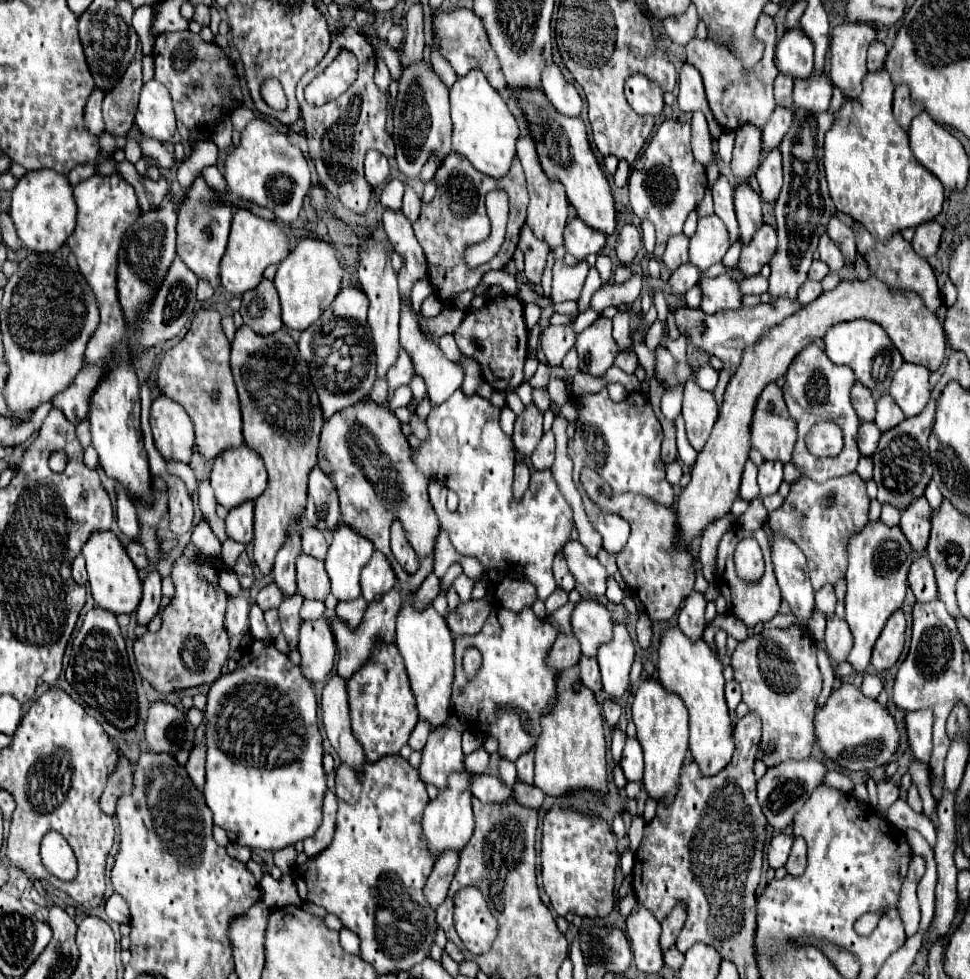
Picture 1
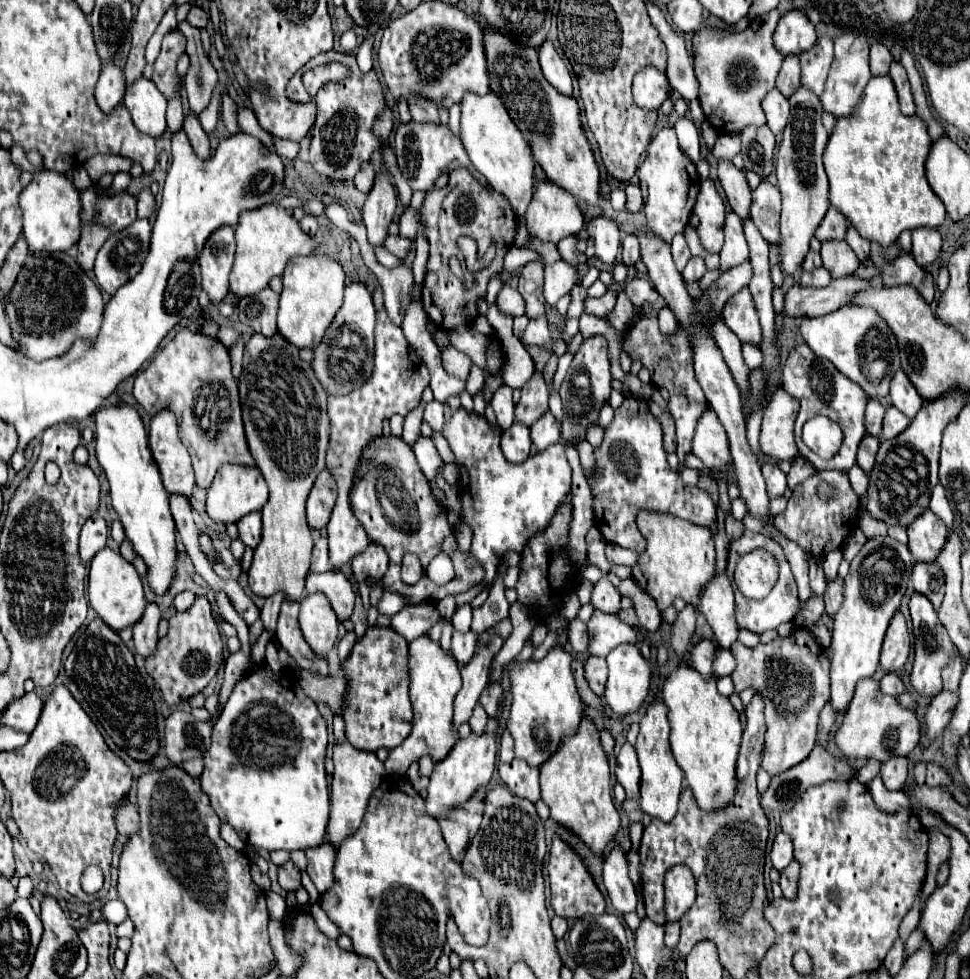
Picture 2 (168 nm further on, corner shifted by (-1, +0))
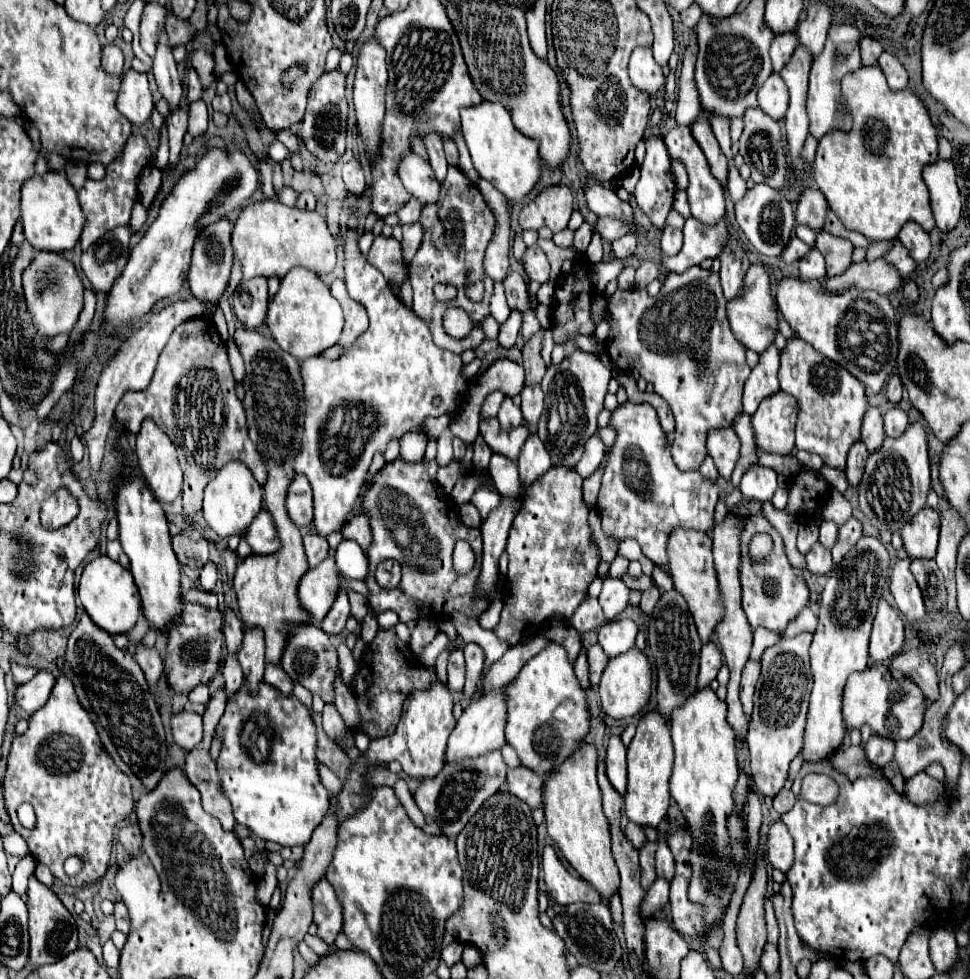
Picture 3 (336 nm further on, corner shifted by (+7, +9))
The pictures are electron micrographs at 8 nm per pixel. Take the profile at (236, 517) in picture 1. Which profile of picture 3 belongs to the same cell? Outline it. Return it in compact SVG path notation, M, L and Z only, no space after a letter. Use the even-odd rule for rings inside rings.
M261 510L249 528L243 532L243 540L257 552L257 554L271 554L279 548L279 538L275 536L275 524L271 524L271 514Z

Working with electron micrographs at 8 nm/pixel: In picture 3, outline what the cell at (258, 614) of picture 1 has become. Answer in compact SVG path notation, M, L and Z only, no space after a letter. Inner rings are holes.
M265 664L265 680L269 684L273 684L275 688L279 688L283 694L291 694L293 692L293 682L287 676L287 672L283 670L281 664Z

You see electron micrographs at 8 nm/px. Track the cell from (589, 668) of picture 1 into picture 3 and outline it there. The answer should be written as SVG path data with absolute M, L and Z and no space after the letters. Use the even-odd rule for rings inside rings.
M593 644L591 648L587 648L587 660L589 660L589 674L591 674L591 684L593 688L597 688L599 680L601 680L601 672L607 666L609 656L603 652L603 648L599 644Z

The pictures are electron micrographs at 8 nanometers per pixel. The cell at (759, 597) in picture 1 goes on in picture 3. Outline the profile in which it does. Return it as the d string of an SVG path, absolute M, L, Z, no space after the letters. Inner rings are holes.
M755 514L755 516L749 516L741 528L741 540L751 540L753 534L757 532L765 532L773 538L773 552L771 556L767 558L769 562L765 564L757 564L753 566L749 560L747 560L747 548L743 548L743 560L739 562L739 580L741 580L741 590L743 590L743 610L745 610L745 616L751 624L751 628L755 630L757 626L763 626L767 630L773 630L773 632L783 632L787 622L793 620L801 608L807 604L809 600L809 588L805 584L803 578L799 578L793 570L793 566L789 564L787 560L787 554L785 554L785 546L783 546L783 538L779 536L779 532L769 524L769 520L765 520L761 514Z

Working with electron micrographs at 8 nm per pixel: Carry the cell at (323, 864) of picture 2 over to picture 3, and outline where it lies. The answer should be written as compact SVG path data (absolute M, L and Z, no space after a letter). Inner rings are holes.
M325 876L311 886L311 900L313 900L313 922L319 928L317 936L323 938L327 944L333 944L337 932L343 926L343 916L335 890Z

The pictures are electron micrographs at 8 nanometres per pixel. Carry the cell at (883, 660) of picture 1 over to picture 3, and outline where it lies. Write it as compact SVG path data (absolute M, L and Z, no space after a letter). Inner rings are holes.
M879 600L879 608L873 620L869 656L877 664L887 664L893 656L901 652L905 641L904 623L899 614L887 604L887 600Z

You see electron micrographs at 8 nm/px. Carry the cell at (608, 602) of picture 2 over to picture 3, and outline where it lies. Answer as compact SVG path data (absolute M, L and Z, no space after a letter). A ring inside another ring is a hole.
M615 578L615 580L603 582L603 590L599 594L599 604L601 604L607 620L613 620L615 616L619 616L625 610L627 602L629 602L629 588L623 584L623 580Z

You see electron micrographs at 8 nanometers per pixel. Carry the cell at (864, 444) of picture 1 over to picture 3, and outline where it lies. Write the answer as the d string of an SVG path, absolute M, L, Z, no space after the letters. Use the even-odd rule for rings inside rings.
M855 442L849 450L849 456L847 456L847 466L845 466L845 472L847 472L847 480L851 486L857 486L861 476L863 476L863 468L865 468L865 460L869 456L869 450L865 448L863 442Z

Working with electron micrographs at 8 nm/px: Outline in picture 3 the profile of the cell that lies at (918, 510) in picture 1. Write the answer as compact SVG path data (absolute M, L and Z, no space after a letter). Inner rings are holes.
M923 508L901 530L905 552L911 558L935 558L939 542L939 512Z

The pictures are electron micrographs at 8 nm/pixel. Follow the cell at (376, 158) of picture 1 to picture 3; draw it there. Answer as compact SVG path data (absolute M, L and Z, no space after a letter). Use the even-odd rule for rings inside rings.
M357 158L343 164L343 182L351 192L363 194L363 190L365 190L365 174L363 174L363 168L361 168Z

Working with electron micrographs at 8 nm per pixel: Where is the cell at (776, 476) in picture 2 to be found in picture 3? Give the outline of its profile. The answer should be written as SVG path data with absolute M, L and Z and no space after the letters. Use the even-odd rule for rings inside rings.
M751 466L741 480L739 486L741 494L753 500L771 500L773 492L777 490L777 474L765 466Z

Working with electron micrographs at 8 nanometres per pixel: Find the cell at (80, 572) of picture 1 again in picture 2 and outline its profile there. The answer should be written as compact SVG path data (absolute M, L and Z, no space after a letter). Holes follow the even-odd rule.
M97 511L87 519L87 523L81 529L79 553L81 553L81 559L85 565L93 559L93 555L97 551L101 551L105 547L105 541L107 541L107 525L105 525L105 519L101 517L101 513Z

